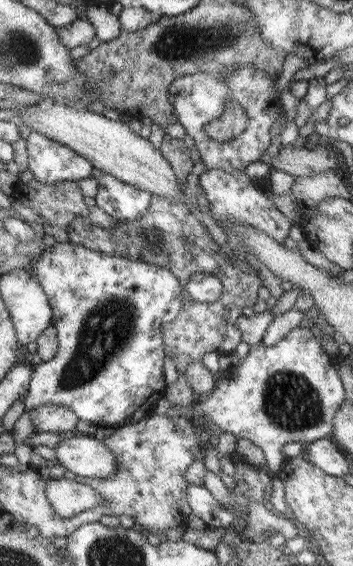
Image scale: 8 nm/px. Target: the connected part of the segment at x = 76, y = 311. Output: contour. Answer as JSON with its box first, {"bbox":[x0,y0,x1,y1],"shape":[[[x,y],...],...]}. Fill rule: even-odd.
{"bbox":[24,242,186,427],"shape":[[[57,242],[52,247],[46,247],[46,250],[40,255],[39,259],[28,259],[28,264],[32,268],[32,279],[42,287],[50,301],[50,308],[52,308],[53,312],[53,327],[57,331],[59,346],[56,355],[50,361],[33,360],[32,377],[28,392],[26,397],[24,397],[25,412],[29,413],[35,407],[39,407],[39,405],[62,405],[71,409],[82,421],[94,424],[97,427],[120,427],[150,417],[158,401],[165,397],[167,384],[163,374],[163,363],[166,357],[162,331],[173,322],[182,310],[186,295],[181,282],[166,267],[158,267],[158,265],[134,261],[134,259],[98,253],[71,242]]]}

